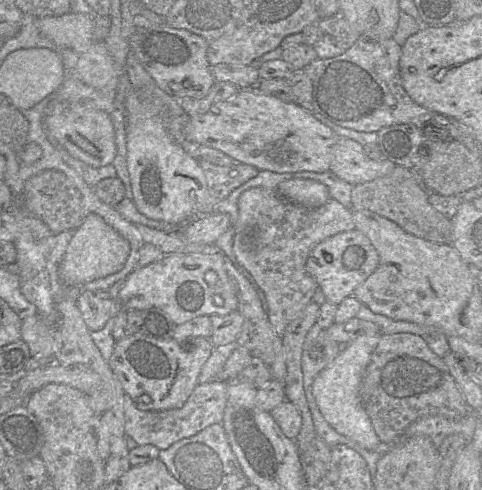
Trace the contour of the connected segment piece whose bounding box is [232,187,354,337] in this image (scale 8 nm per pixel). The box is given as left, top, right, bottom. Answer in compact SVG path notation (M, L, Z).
M254 187L245 190L238 200L233 255L234 264L242 270L256 286L266 308L268 320L275 332L282 337L289 324L312 300L323 302L315 279L307 273L306 262L311 250L320 242L338 233L354 229L353 211L334 199L318 208L306 208L284 199L277 190Z

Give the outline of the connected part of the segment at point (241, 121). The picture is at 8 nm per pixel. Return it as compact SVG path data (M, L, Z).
M253 87L239 89L230 98L212 104L206 112L187 117L184 125L186 140L220 150L232 157L235 162L252 165L259 171L269 170L276 173L328 171L334 155L334 145L338 142L338 135L334 132L297 102L284 101L260 93Z

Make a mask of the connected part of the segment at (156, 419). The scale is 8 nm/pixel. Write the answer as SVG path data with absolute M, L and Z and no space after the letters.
M220 380L198 384L182 407L163 411L139 410L133 400L125 394L125 432L137 446L150 444L164 450L173 443L191 437L210 425L221 423L226 401L227 382Z

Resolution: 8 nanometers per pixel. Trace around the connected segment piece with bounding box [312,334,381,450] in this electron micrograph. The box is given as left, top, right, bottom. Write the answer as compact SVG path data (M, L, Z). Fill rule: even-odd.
M381 334L363 335L356 338L317 375L312 386L312 395L327 423L339 434L369 450L376 450L381 441L361 403L359 388L362 376L380 336Z

